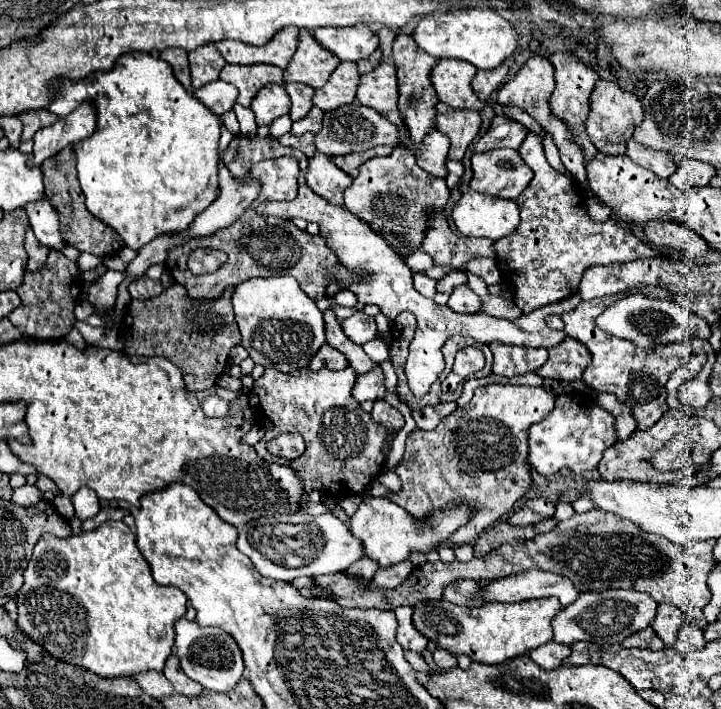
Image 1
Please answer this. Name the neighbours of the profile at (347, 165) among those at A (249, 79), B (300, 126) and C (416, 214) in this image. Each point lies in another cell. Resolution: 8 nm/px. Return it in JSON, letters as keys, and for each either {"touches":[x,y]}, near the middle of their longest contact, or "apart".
{"A":"apart","B":"apart","C":{"touches":[372,158]}}

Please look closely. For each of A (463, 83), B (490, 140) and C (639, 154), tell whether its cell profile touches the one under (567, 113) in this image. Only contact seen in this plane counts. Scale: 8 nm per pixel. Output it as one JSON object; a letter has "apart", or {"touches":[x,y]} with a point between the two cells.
{"A":"apart","B":"apart","C":"apart"}

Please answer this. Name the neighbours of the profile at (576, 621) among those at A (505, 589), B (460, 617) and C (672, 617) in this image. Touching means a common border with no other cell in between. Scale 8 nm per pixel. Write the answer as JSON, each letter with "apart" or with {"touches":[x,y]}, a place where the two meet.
{"A":{"touches":[572,602]},"B":{"touches":[551,622]},"C":{"touches":[656,614]}}

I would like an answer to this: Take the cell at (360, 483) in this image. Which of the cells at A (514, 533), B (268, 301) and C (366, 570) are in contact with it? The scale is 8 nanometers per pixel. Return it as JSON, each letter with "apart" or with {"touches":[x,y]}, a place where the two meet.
{"A":"apart","B":{"touches":[285,372]},"C":"apart"}

